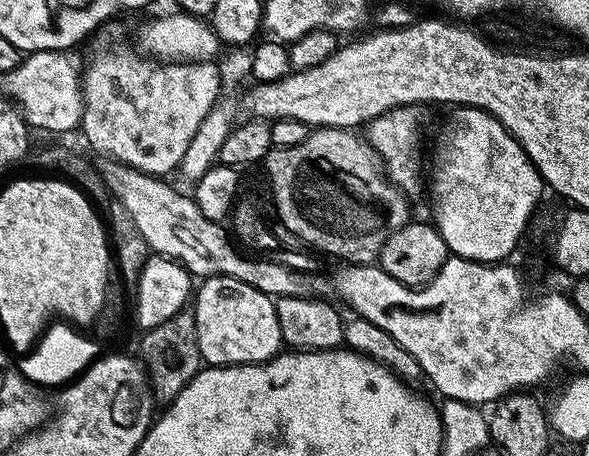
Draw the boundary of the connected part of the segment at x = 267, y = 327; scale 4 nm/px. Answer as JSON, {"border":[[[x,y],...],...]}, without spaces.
{"border":[[[209,276],[195,289],[194,313],[197,322],[200,359],[208,366],[265,364],[281,351],[278,314],[273,297],[229,276]]]}

